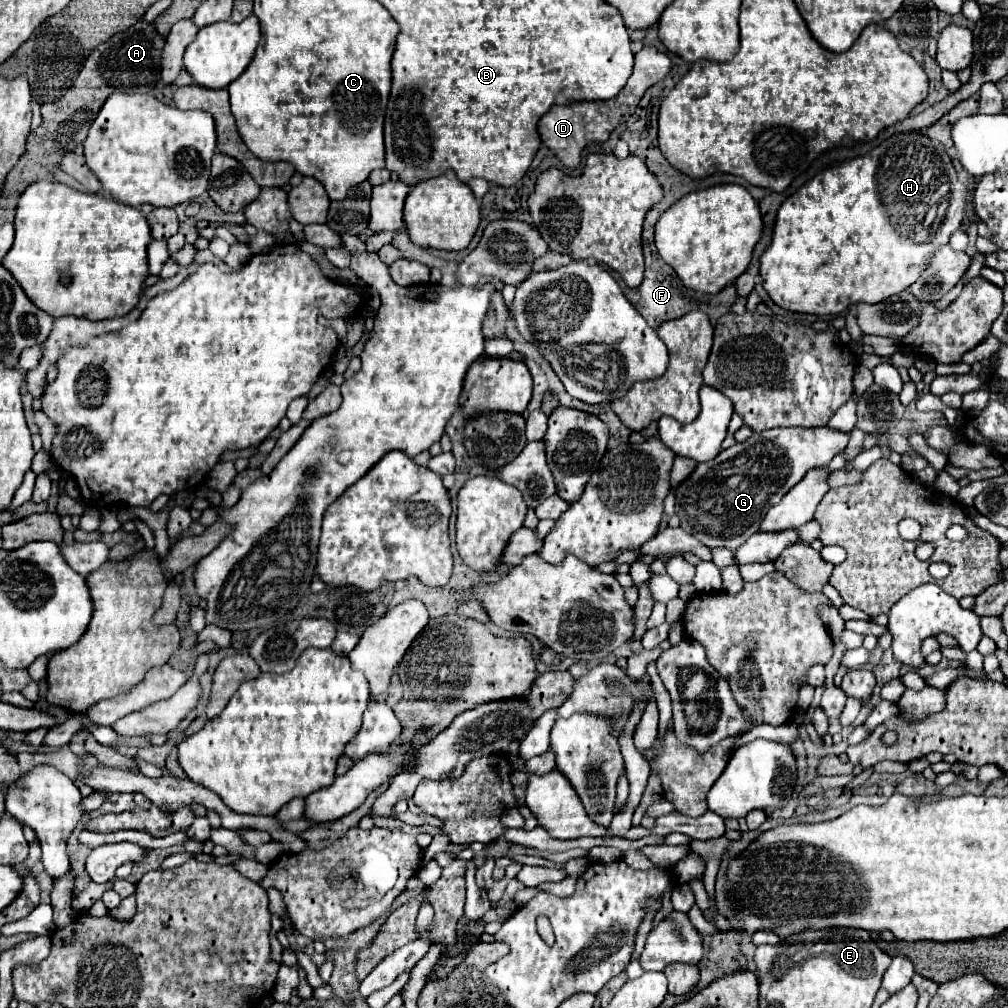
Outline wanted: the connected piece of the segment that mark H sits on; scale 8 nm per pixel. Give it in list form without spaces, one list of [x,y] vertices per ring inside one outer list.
[[[896,133],[890,139],[882,141],[876,147],[876,157],[872,153],[836,163],[818,175],[814,175],[806,185],[802,185],[794,195],[790,195],[778,209],[776,223],[774,223],[774,233],[772,233],[772,243],[770,247],[762,253],[760,257],[760,275],[762,275],[762,285],[772,297],[772,301],[784,309],[790,309],[794,313],[812,313],[812,315],[836,315],[846,311],[854,303],[880,303],[888,299],[894,293],[904,291],[908,285],[912,285],[920,273],[928,267],[930,255],[938,245],[948,243],[950,235],[960,227],[962,217],[964,217],[964,207],[966,207],[966,195],[964,195],[966,185],[958,181],[958,175],[952,167],[952,161],[946,153],[946,147],[922,133]]]

